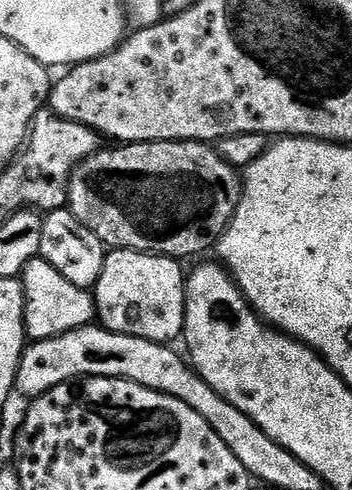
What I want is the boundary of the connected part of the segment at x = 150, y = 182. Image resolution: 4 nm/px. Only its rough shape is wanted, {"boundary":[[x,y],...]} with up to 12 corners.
{"boundary":[[202,140],[100,150],[67,208],[108,249],[199,256],[243,193]]}

